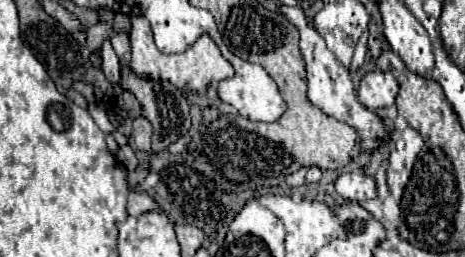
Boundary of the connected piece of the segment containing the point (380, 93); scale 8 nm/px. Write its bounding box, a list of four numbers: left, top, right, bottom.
[357,70,399,110]

